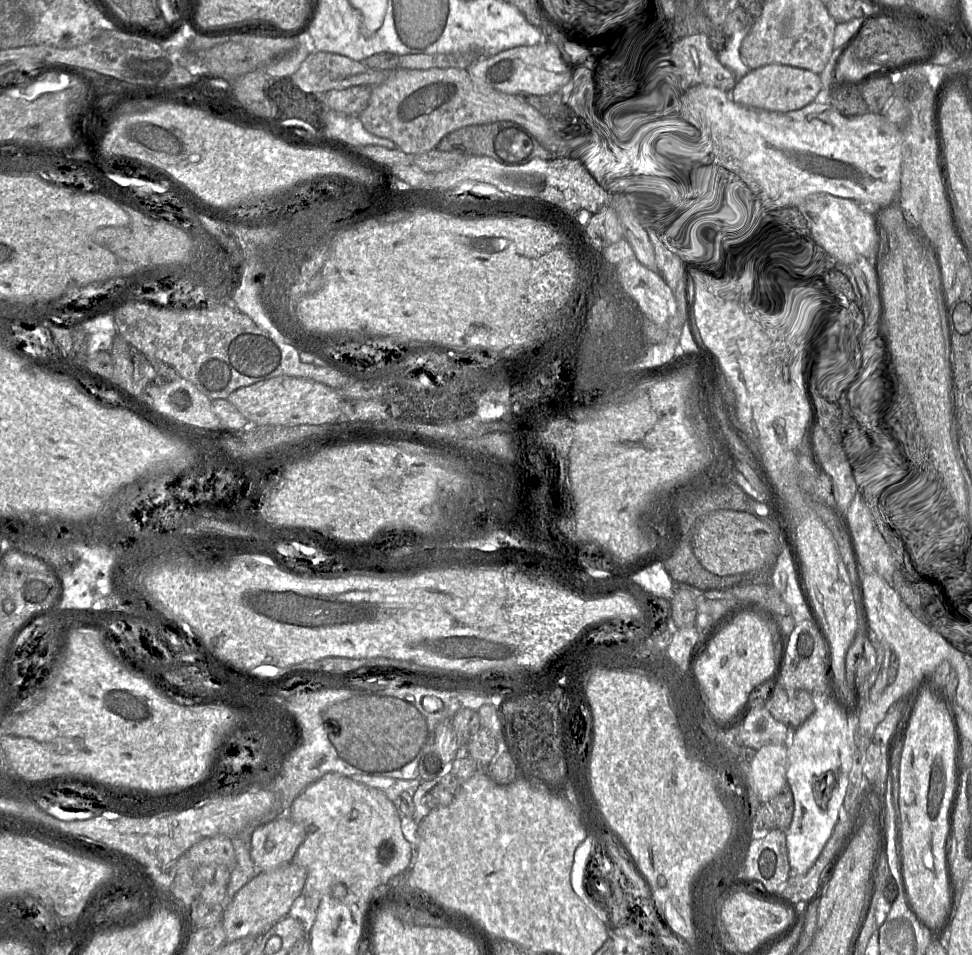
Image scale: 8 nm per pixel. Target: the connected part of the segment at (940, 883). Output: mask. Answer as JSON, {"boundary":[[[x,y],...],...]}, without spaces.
{"boundary":[[[923,692],[911,715],[902,742],[898,788],[892,792],[896,813],[899,863],[907,900],[929,933],[939,934],[949,916],[953,883],[949,877],[947,853],[950,839],[950,812],[954,796],[954,733],[950,718],[928,692]]]}

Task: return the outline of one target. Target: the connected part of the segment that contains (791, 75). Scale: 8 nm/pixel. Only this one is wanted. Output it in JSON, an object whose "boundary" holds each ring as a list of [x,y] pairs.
{"boundary":[[[771,64],[749,72],[731,90],[731,100],[740,106],[779,114],[794,113],[815,101],[822,90],[820,77],[811,72],[781,64]]]}

